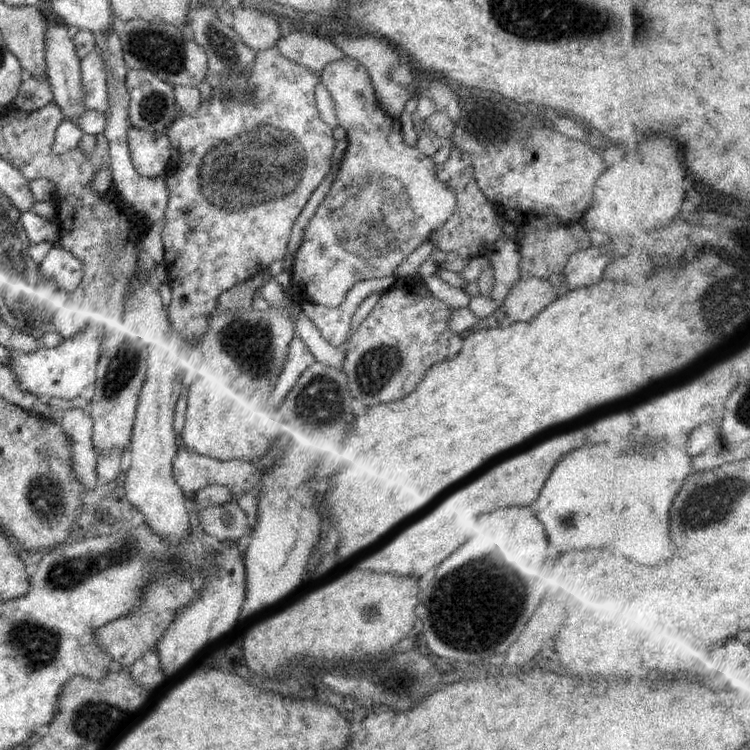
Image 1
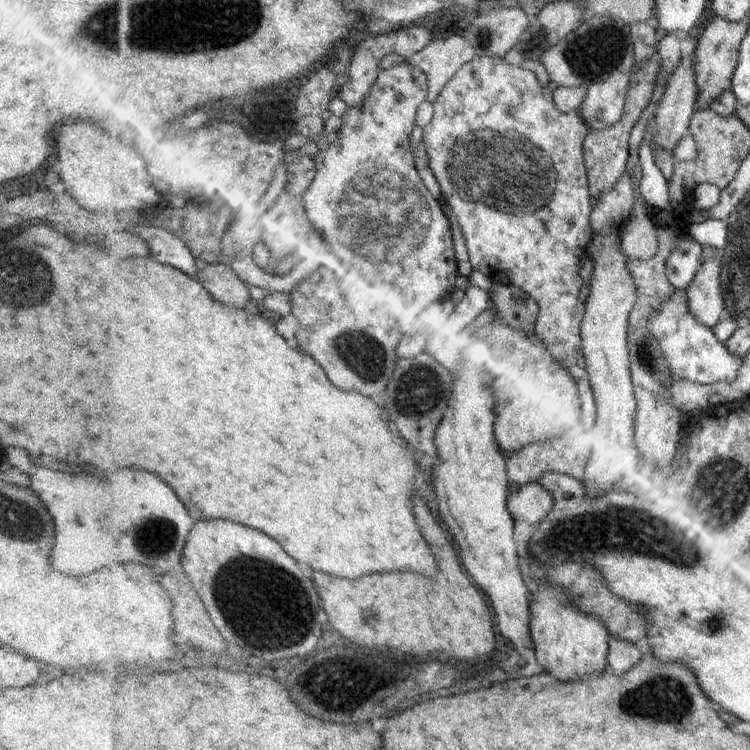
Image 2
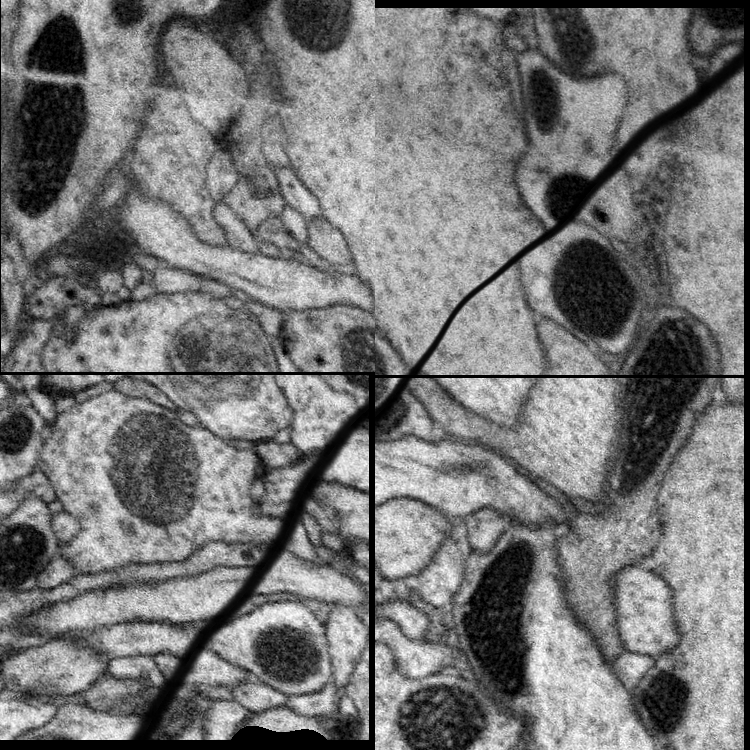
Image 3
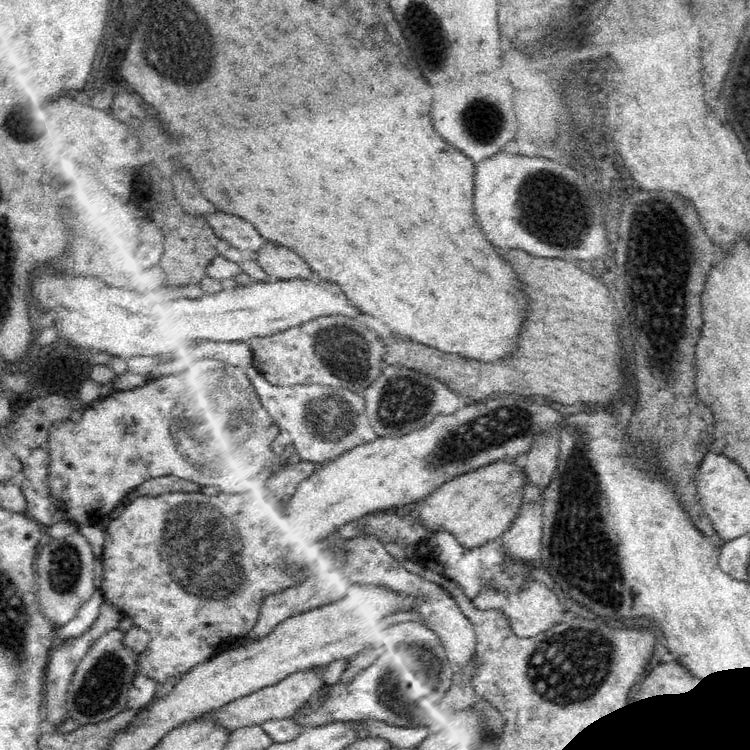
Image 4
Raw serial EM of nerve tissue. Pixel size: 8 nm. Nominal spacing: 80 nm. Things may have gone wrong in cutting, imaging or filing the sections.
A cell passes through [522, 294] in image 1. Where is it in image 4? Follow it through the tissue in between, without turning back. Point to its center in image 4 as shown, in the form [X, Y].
[280, 260]

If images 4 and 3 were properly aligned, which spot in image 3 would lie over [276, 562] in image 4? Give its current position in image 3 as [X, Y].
[222, 509]

